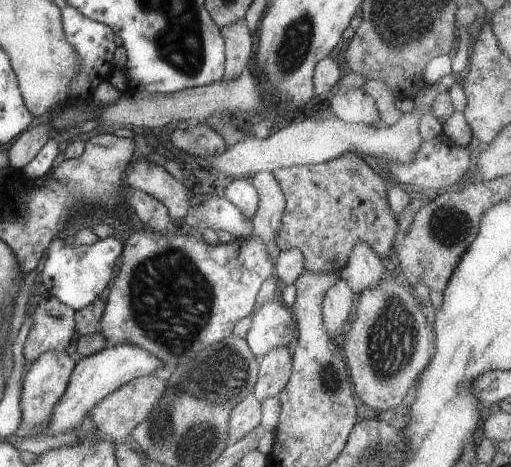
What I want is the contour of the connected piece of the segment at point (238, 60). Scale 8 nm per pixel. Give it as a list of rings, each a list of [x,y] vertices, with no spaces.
[[[245,18],[222,27],[221,33],[225,40],[223,80],[231,81],[238,78],[238,75],[250,62],[250,56],[255,51],[255,38],[250,35]]]

